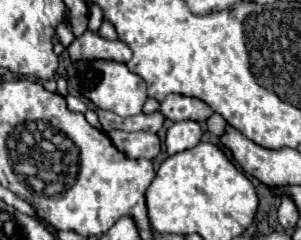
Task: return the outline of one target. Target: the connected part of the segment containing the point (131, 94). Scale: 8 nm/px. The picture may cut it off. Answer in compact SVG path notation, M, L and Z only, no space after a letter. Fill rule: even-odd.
M80 60L70 64L68 68L68 82L70 86L88 98L96 108L116 112L118 116L136 116L142 112L146 102L146 84L140 76L130 72L126 64L114 60Z

